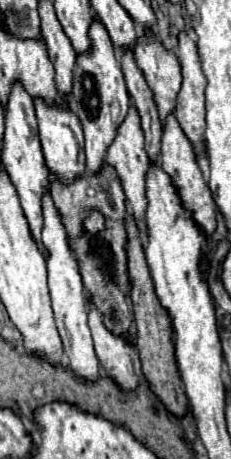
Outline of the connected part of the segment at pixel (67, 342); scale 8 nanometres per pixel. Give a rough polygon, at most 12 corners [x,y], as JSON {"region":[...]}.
{"region":[[42,197],[48,287],[74,375],[100,379],[78,263]]}

